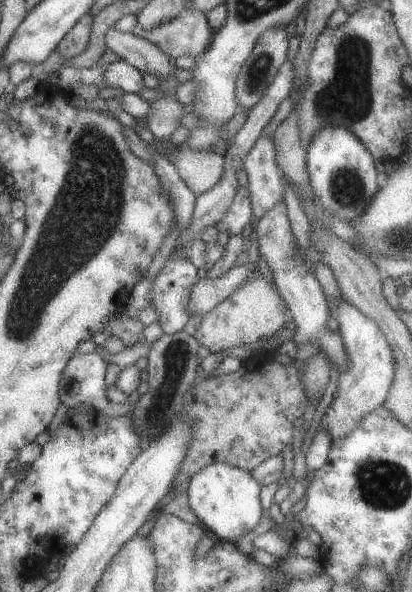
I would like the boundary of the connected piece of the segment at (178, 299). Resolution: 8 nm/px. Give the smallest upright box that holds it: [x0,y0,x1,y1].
[147,253,197,333]

